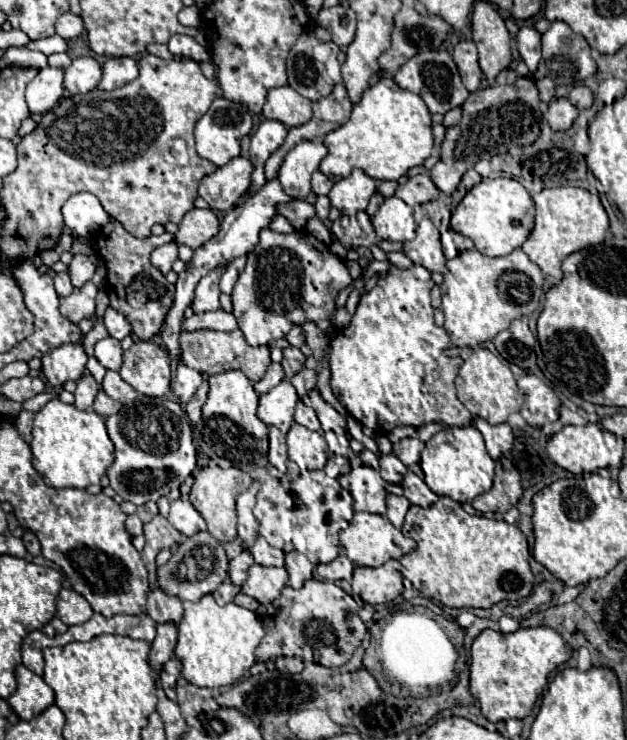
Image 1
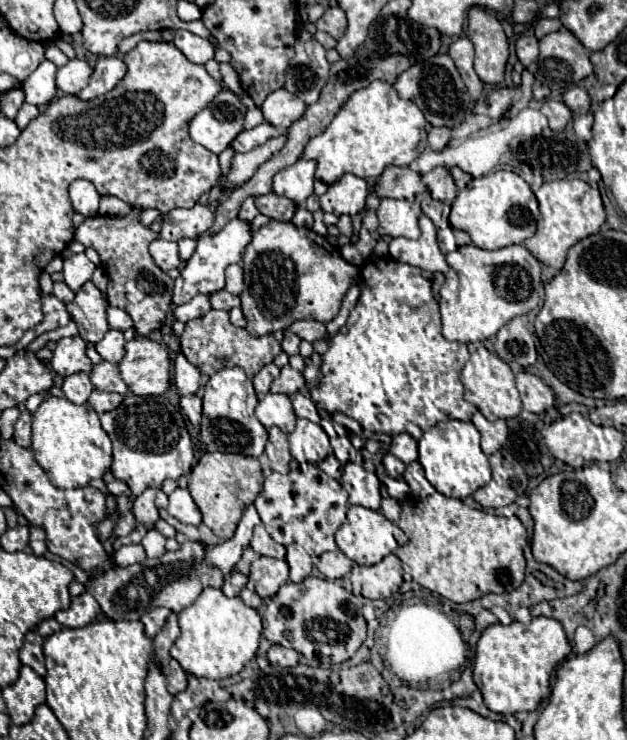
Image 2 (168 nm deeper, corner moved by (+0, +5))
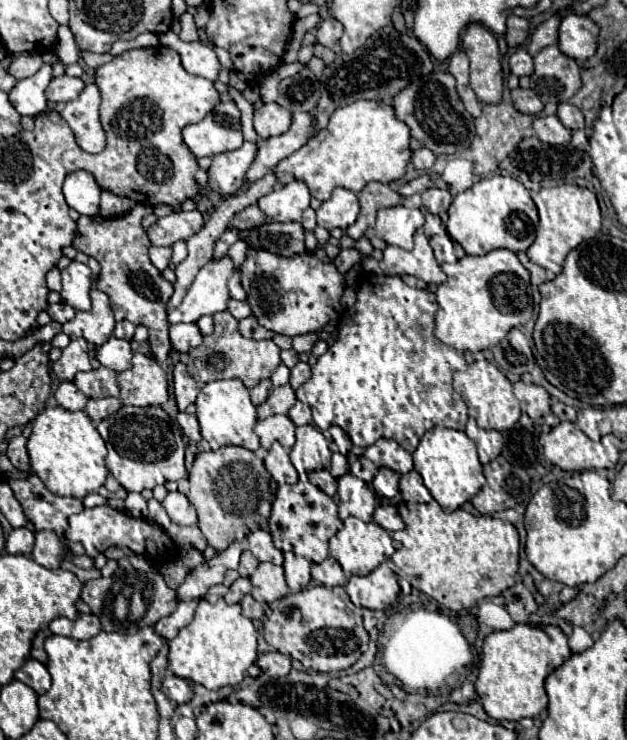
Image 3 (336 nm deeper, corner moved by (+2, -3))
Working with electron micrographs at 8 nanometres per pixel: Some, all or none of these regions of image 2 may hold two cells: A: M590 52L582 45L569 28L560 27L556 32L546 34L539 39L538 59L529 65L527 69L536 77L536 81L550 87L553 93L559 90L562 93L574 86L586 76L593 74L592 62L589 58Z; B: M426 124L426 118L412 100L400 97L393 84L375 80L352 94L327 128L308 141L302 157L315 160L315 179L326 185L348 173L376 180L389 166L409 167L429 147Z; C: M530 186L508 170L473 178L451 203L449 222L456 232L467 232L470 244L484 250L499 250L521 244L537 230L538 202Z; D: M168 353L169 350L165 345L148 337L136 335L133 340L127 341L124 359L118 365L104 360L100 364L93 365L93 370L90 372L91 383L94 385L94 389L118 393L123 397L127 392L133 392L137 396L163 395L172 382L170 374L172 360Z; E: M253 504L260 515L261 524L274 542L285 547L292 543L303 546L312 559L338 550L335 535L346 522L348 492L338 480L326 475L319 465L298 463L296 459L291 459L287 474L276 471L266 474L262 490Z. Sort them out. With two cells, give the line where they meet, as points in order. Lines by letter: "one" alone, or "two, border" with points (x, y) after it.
A: one
B: one
C: one
D: two, border (117, 365), (119, 376), (129, 391)
E: one

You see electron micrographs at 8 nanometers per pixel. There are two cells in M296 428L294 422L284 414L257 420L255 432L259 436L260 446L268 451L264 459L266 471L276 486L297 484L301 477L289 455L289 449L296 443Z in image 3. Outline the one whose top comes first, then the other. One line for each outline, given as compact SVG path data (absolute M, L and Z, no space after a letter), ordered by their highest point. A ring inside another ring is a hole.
M276 414L268 418L258 419L255 432L259 436L260 446L269 451L274 442L280 443L284 449L292 449L296 443L296 425L287 415Z
M274 442L272 444L264 459L264 464L276 486L299 482L301 476L290 461L289 449L284 449L280 443Z

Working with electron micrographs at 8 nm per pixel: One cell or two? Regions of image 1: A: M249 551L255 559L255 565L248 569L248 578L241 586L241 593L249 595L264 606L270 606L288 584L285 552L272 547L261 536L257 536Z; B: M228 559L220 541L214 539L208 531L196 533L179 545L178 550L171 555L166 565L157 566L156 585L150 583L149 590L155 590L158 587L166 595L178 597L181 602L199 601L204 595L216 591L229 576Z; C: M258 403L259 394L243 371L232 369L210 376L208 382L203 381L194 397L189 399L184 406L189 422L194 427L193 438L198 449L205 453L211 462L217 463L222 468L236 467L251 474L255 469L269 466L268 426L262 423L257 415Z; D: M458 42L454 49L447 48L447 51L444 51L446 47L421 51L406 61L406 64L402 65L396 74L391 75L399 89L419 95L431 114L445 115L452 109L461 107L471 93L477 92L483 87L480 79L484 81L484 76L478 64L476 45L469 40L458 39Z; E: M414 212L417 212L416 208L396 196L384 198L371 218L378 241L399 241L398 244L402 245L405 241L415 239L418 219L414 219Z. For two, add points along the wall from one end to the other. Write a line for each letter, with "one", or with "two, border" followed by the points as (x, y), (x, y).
A: two, border (255, 564), (270, 566), (284, 567)
B: one
C: two, border (208, 382), (208, 390), (201, 407), (200, 419), (193, 426)
D: two, border (450, 49), (450, 55), (455, 62), (461, 82), (470, 93)
E: one

